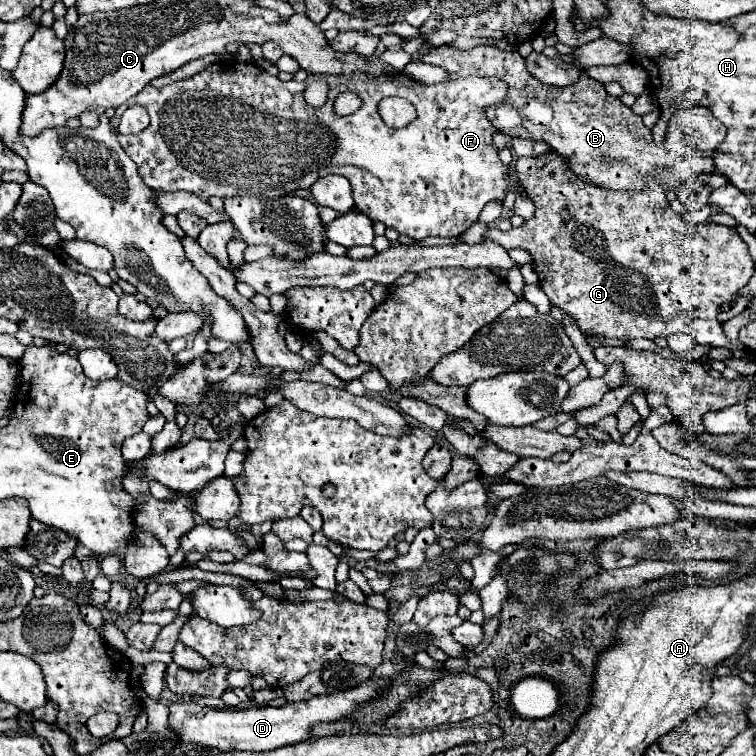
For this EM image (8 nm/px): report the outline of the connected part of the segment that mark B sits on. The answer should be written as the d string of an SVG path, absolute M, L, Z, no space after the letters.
M440 46L440 48L430 48L428 54L424 56L424 62L444 68L448 72L450 80L464 78L464 76L496 76L496 78L504 80L510 88L508 98L500 106L492 106L486 110L486 116L490 118L494 128L510 138L522 136L522 138L532 138L532 140L540 140L540 138L546 140L554 152L558 152L560 156L564 156L570 162L570 168L576 170L576 174L582 180L602 186L602 188L642 190L644 184L638 176L652 174L654 166L668 168L668 172L658 174L658 182L662 184L664 190L674 188L682 182L690 182L696 176L700 176L702 172L714 172L714 152L726 136L724 124L720 124L720 120L716 120L716 116L712 116L712 112L708 112L708 108L686 108L686 110L678 110L670 118L666 144L656 146L650 136L650 130L642 124L642 118L638 114L634 114L632 108L624 106L620 102L620 98L610 96L604 90L602 82L596 82L582 72L578 82L572 86L566 86L566 88L540 84L540 80L536 80L526 70L526 66L520 64L520 54L516 50L504 52L496 46L476 46L472 50L456 50L450 46Z

